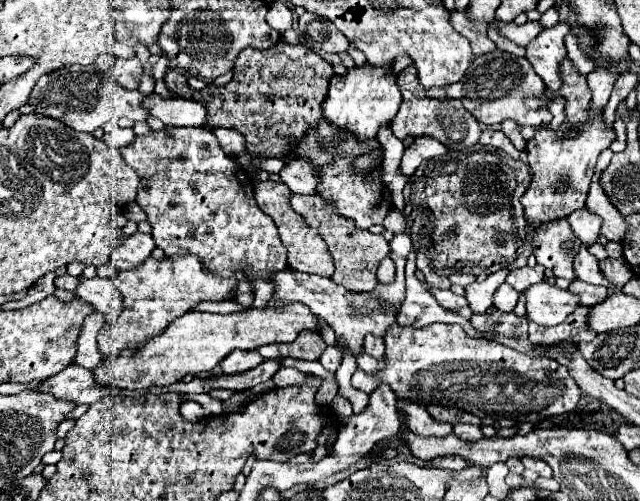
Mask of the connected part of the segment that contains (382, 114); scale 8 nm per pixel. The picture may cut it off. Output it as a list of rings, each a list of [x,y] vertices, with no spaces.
[[[365,63],[349,69],[345,75],[333,75],[327,99],[323,101],[323,117],[333,121],[339,129],[351,131],[359,141],[365,141],[373,139],[379,127],[391,123],[393,115],[399,111],[399,105],[401,91],[397,85],[397,75],[393,73],[393,65],[373,67],[371,63]]]

